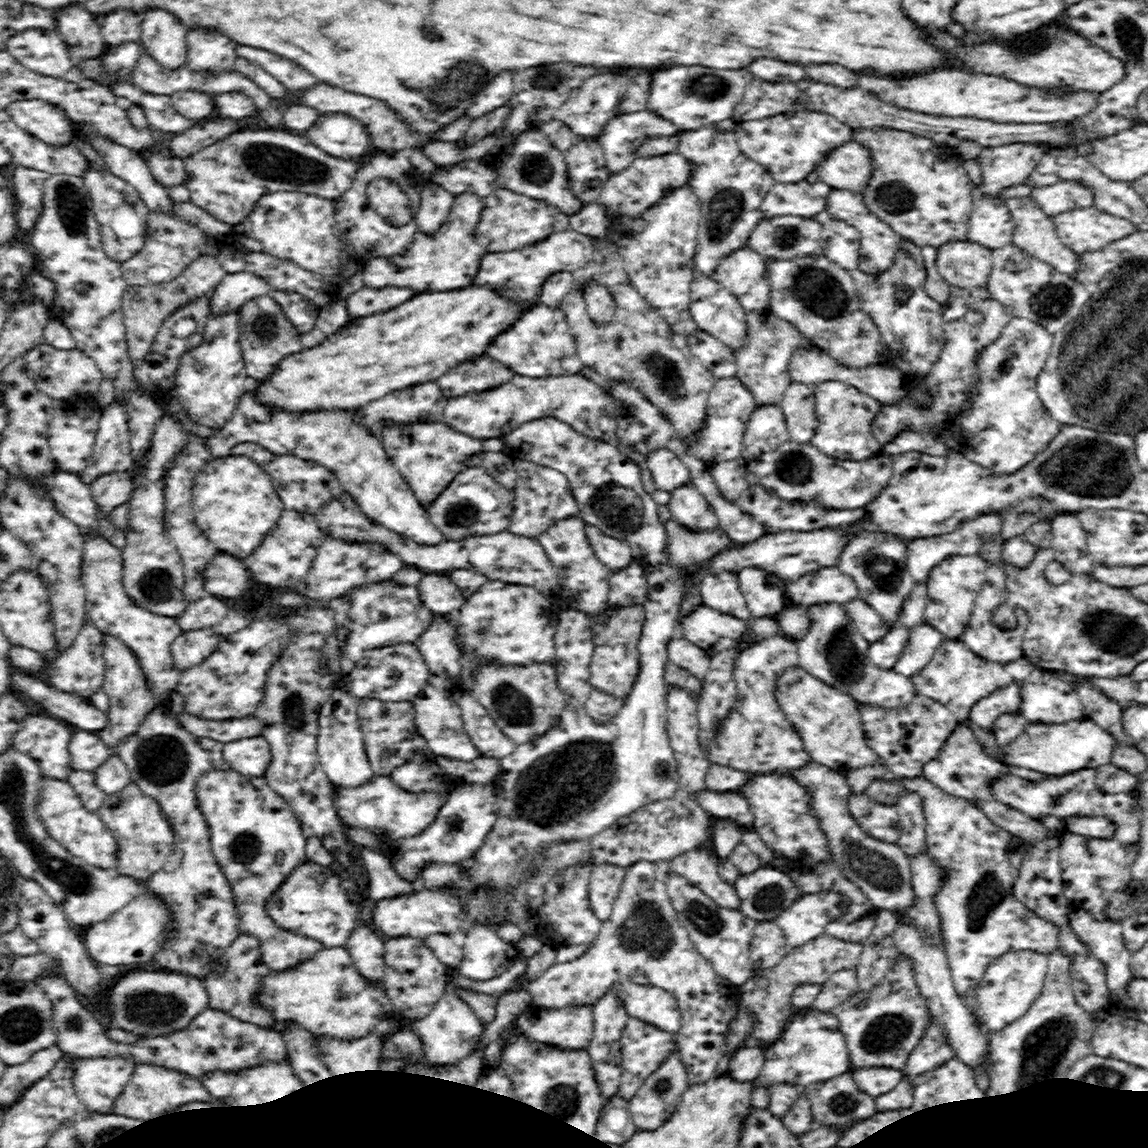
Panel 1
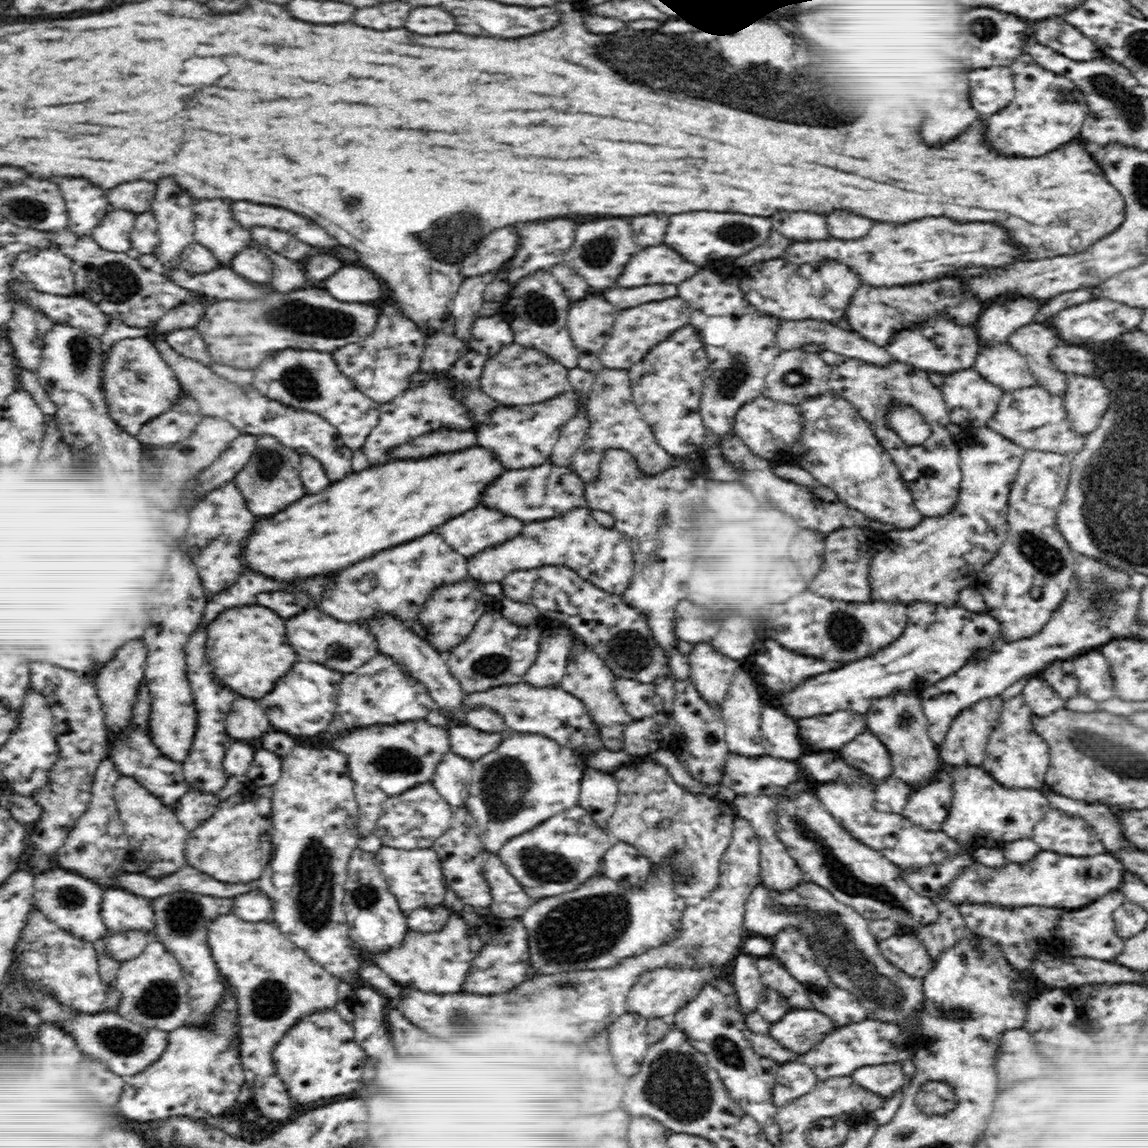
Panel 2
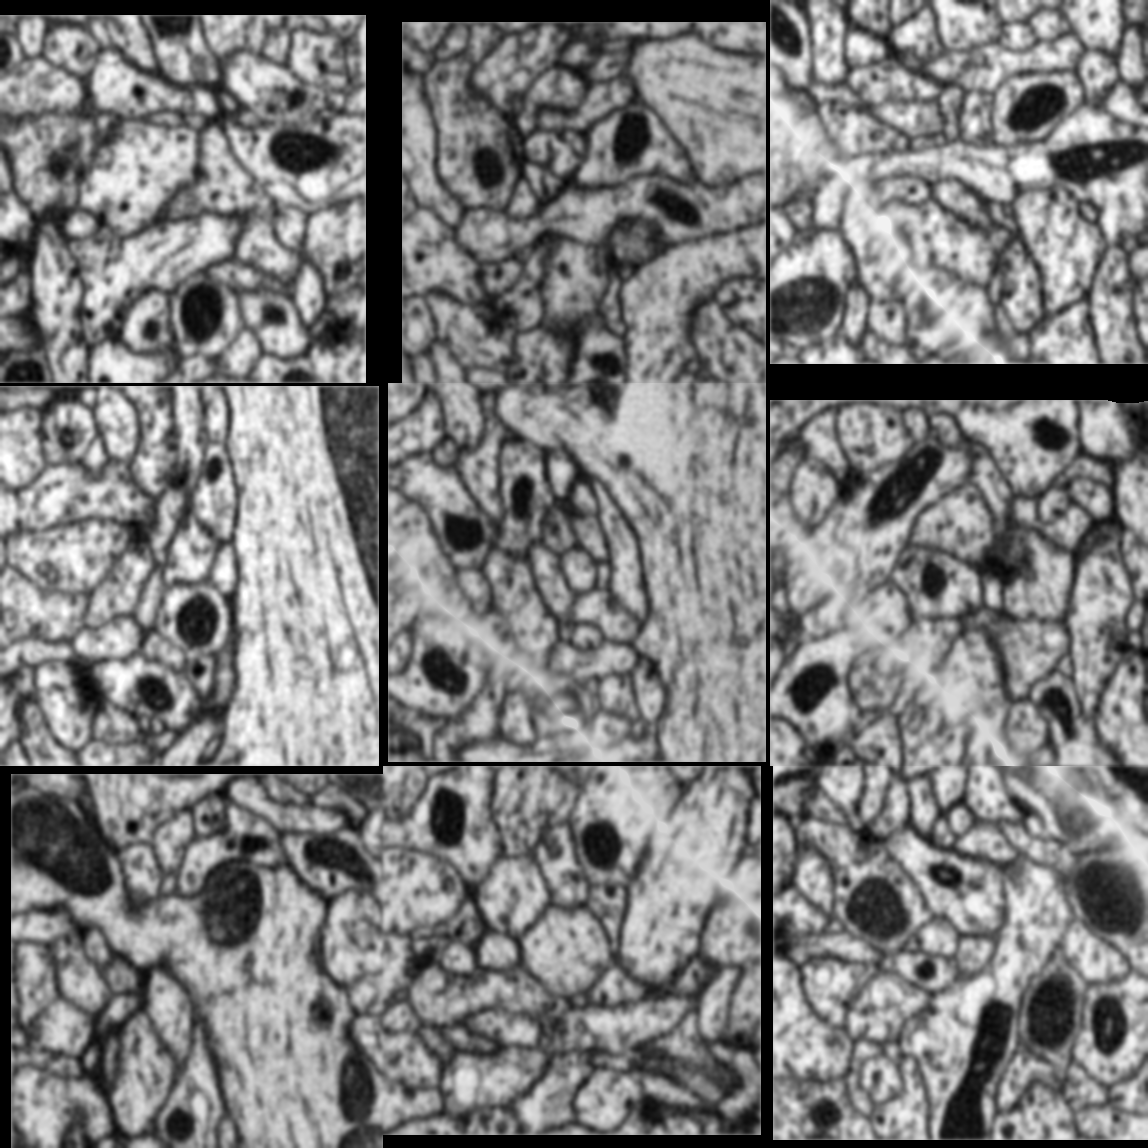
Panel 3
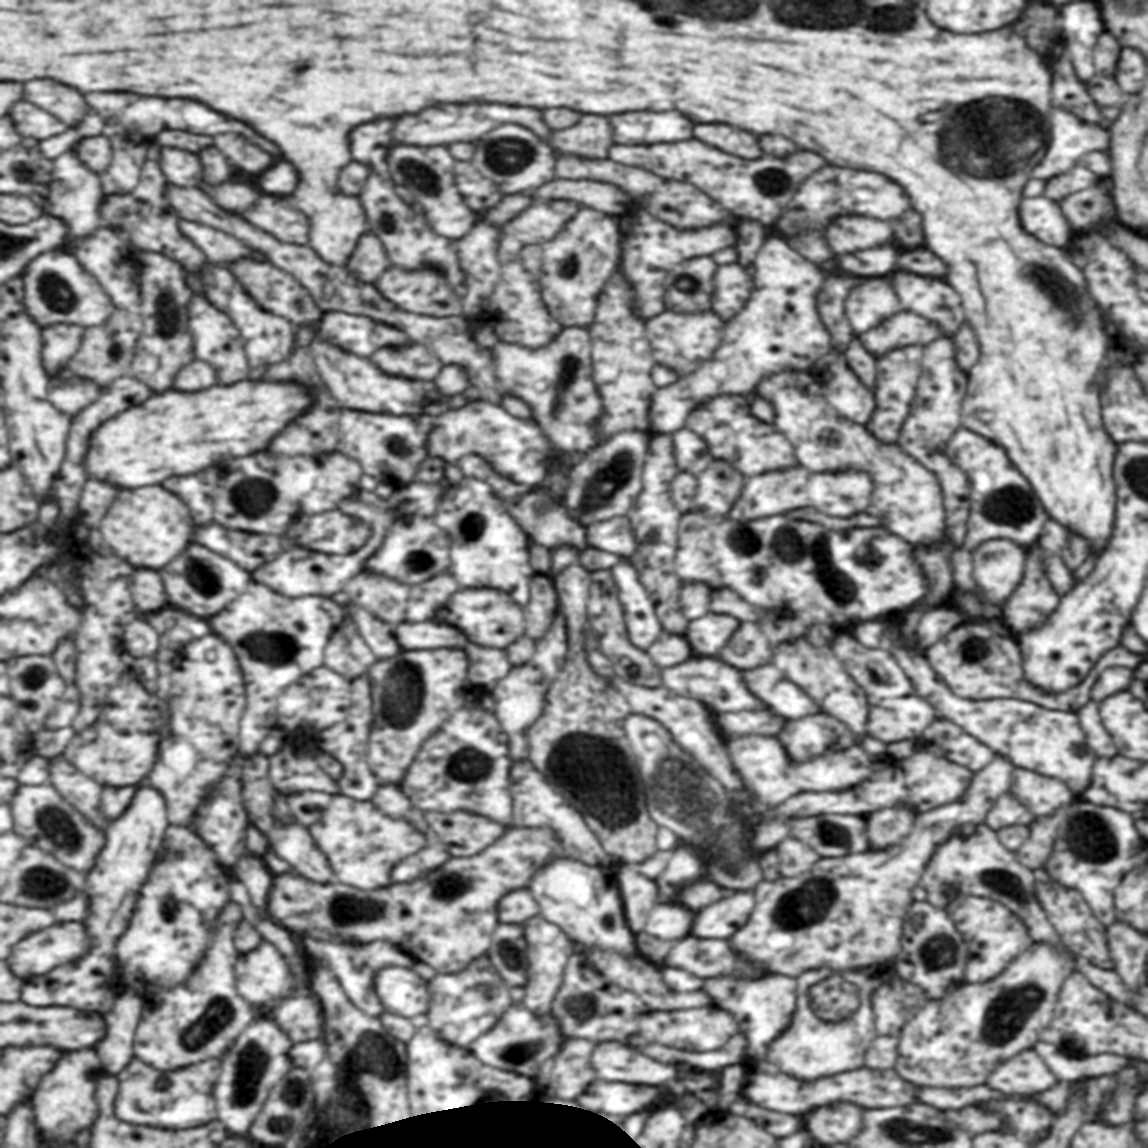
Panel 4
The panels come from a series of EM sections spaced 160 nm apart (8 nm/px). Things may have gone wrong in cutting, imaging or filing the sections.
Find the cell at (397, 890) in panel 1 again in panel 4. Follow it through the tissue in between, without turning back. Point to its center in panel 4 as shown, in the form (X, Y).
(356, 968)

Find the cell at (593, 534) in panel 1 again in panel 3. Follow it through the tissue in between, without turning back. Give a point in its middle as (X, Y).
(911, 188)

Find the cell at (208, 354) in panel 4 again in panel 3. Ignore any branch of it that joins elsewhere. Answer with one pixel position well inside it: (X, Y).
(405, 524)

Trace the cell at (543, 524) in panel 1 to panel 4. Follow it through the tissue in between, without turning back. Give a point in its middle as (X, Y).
(425, 599)

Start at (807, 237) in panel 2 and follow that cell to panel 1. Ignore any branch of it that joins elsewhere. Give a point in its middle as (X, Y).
(778, 72)

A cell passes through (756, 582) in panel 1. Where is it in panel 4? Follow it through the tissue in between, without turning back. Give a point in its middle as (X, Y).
(668, 650)

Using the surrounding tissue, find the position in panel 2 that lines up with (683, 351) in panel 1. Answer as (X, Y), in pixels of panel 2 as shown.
(698, 493)

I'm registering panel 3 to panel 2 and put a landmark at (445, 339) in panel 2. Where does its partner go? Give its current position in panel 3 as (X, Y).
(506, 387)

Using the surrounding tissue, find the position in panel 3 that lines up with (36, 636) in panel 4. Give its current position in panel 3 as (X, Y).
(461, 1062)

